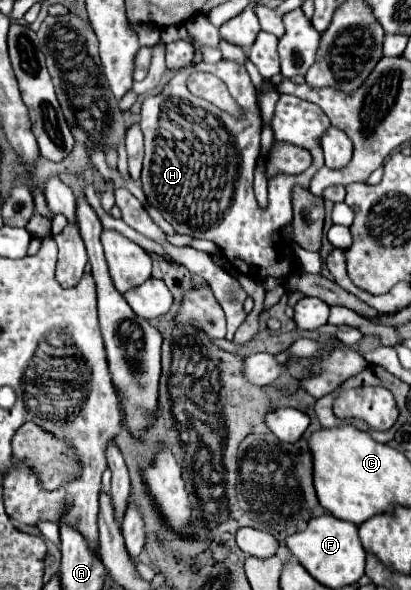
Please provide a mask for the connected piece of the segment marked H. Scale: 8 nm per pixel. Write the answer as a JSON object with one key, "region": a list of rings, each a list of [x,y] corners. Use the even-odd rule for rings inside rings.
{"region":[[[221,59],[215,65],[199,63],[181,69],[165,85],[163,93],[147,97],[141,105],[141,131],[145,135],[141,181],[149,203],[163,213],[177,233],[213,241],[231,265],[257,281],[265,281],[269,275],[275,275],[283,283],[295,269],[293,251],[281,235],[281,229],[293,219],[293,187],[301,185],[309,189],[313,173],[323,167],[319,141],[331,123],[329,117],[323,115],[321,107],[305,99],[297,99],[295,95],[281,95],[271,125],[277,141],[289,141],[309,149],[313,165],[301,175],[281,174],[268,180],[268,205],[267,209],[261,209],[253,195],[253,169],[259,155],[261,111],[257,107],[257,95],[249,73],[245,67],[227,59]],[[193,71],[213,71],[213,75],[225,81],[245,115],[235,119],[211,103],[189,95],[187,77]]]}

